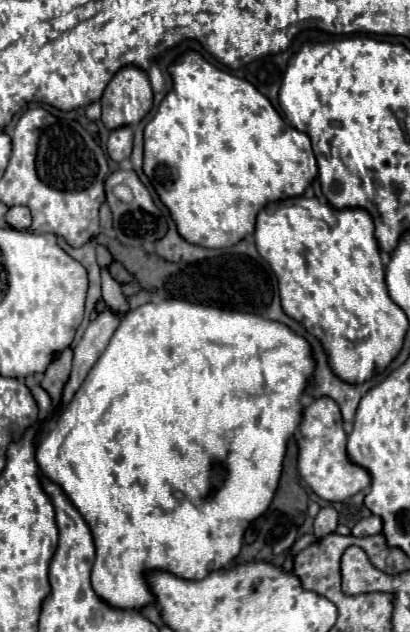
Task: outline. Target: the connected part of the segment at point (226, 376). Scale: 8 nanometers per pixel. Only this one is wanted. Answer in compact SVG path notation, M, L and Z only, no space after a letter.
M164 299L160 303L144 303L136 309L130 309L122 317L106 351L88 371L80 389L74 393L72 401L56 421L56 427L52 427L52 431L36 449L40 471L62 487L62 491L90 525L96 545L92 587L106 603L120 609L140 609L154 601L150 589L144 587L142 575L146 571L164 569L182 579L202 579L208 573L226 567L240 553L246 527L270 507L270 501L278 489L286 443L302 421L300 397L308 385L312 385L314 369L316 361L312 357L312 347L304 337L294 333L288 325L264 319L256 313L230 311L182 299Z

